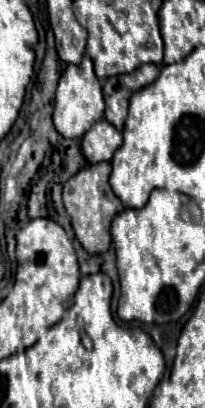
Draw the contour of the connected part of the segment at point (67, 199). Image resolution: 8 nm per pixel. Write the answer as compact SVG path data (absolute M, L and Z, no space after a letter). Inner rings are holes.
M111 163L87 165L77 175L73 175L73 179L69 179L69 183L65 183L65 191L63 191L63 203L71 217L75 237L79 239L83 249L91 255L99 255L109 249L111 219L125 209L123 203L115 197L115 193L109 187L109 175L111 175ZM103 199L105 199L105 213L103 213Z

